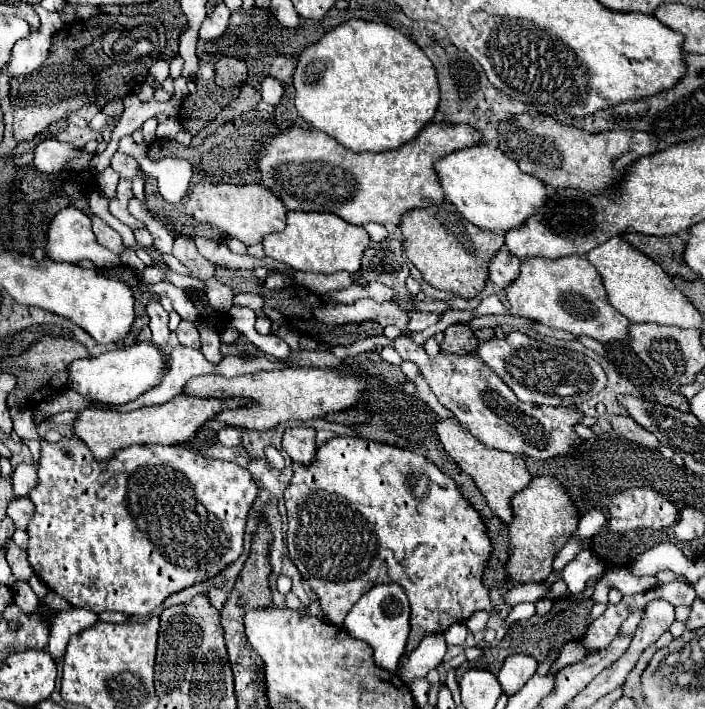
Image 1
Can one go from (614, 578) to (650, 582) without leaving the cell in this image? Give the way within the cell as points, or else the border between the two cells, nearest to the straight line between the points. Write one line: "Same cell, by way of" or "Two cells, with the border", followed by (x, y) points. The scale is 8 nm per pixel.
Same cell, by way of (641, 585)

